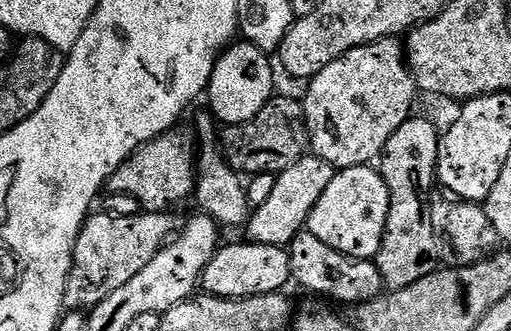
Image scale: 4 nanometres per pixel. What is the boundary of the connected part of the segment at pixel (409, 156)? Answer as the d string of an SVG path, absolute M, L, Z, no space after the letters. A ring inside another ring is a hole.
M412 117L406 119L389 137L381 156L381 174L385 185L389 189L389 217L385 225L385 233L381 241L381 249L373 262L381 269L383 282L392 291L400 291L413 281L421 281L421 277L429 277L429 273L440 270L441 256L437 233L433 233L433 217L431 216L431 197L437 187L437 172L439 169L439 141L440 128L435 128L427 119Z

